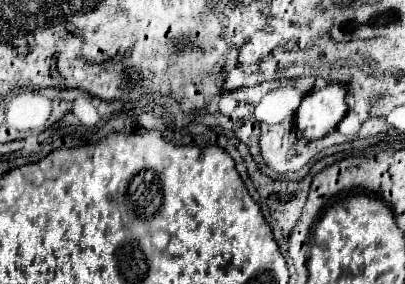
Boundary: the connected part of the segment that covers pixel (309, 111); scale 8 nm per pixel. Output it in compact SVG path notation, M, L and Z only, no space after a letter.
M330 83L322 89L312 89L310 93L306 93L300 107L296 109L296 137L314 141L334 131L348 111L344 97L346 87L338 83Z

